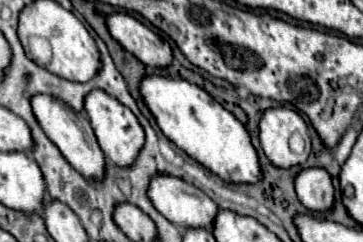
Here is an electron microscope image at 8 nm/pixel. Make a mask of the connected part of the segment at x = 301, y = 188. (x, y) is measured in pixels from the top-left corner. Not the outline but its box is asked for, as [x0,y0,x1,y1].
[294,168,334,212]

